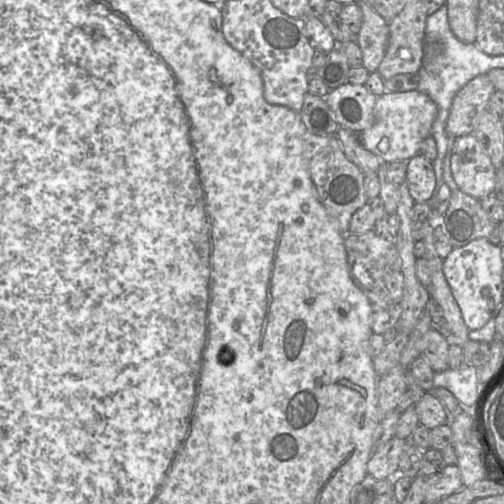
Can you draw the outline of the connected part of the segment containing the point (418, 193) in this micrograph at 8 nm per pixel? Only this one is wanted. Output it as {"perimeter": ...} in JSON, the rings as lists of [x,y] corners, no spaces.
{"perimeter":[[[420,153],[413,156],[407,161],[406,180],[415,203],[429,201],[436,185],[432,162]]]}

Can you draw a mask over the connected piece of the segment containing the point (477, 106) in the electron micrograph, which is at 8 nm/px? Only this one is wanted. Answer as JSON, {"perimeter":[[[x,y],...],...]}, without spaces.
{"perimeter":[[[480,74],[464,85],[454,96],[446,121],[449,137],[473,134],[480,114],[488,108],[495,87],[487,74]]]}

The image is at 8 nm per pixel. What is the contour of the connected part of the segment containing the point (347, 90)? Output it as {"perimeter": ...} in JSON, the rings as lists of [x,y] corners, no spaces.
{"perimeter":[[[349,82],[330,90],[325,97],[339,126],[354,133],[363,132],[373,123],[377,98],[365,84]]]}

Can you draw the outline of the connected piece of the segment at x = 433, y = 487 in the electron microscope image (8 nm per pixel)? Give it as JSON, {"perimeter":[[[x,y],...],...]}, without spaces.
{"perimeter":[[[446,465],[440,472],[425,478],[425,503],[435,503],[464,487],[457,465]]]}

